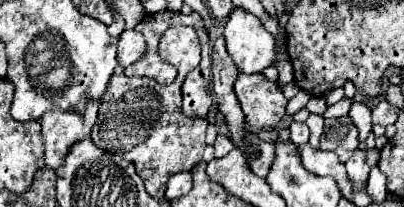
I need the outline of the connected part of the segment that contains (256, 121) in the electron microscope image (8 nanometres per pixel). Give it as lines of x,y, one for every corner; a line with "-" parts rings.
239,73
235,81
235,93
245,119
253,129
275,127
285,115
287,99
281,87
275,81
265,79
263,73

